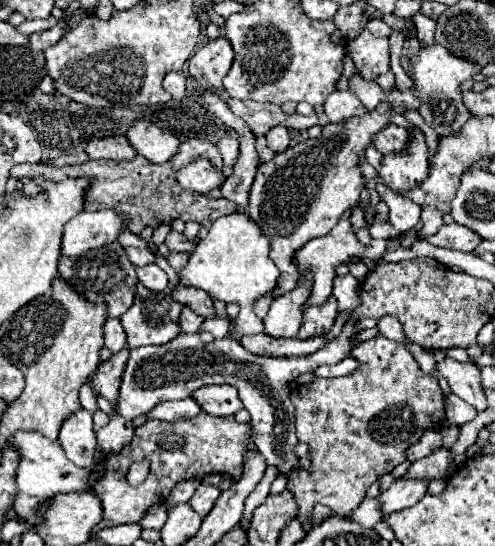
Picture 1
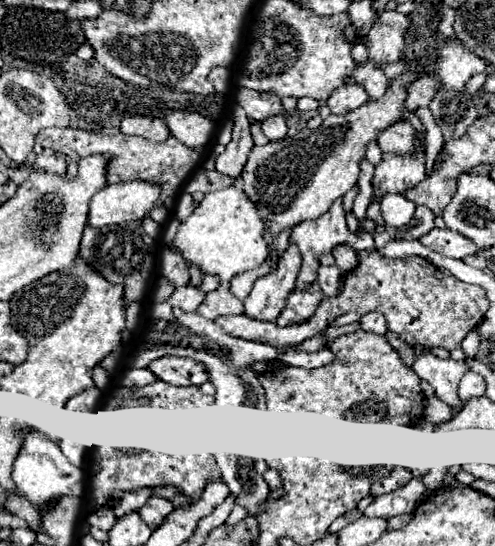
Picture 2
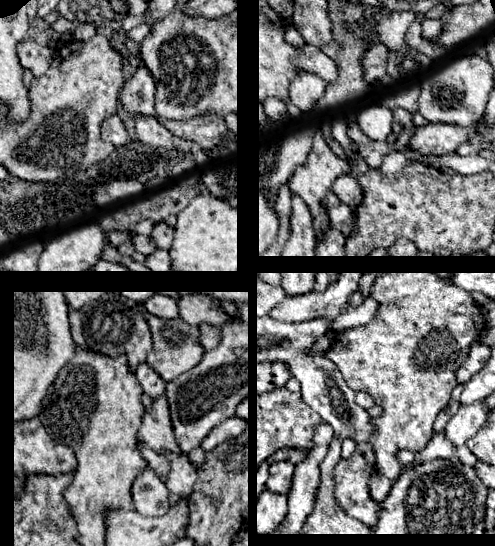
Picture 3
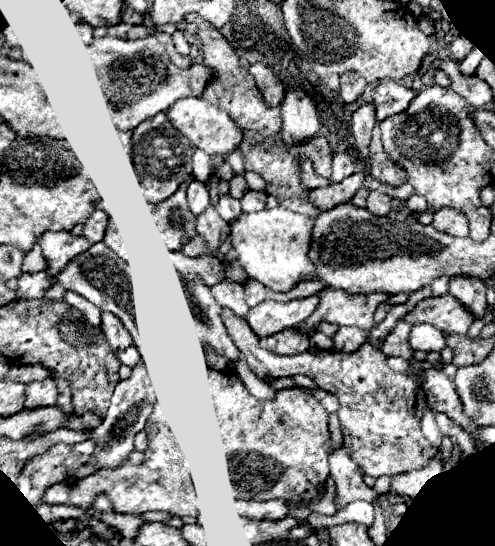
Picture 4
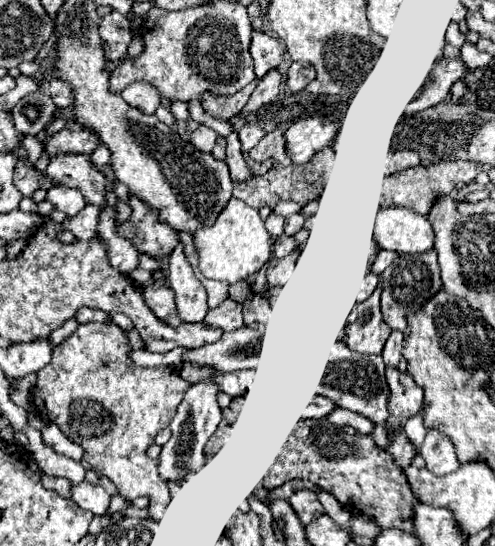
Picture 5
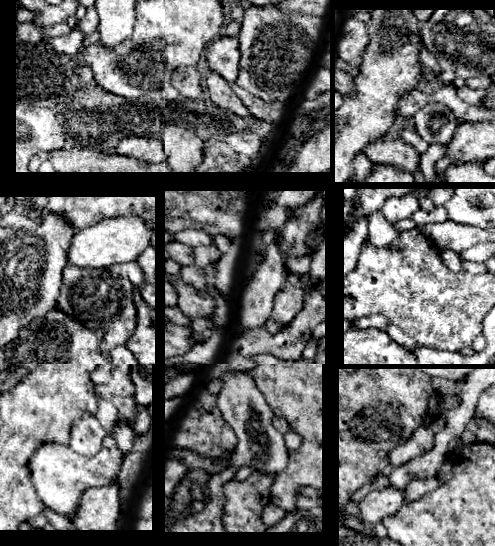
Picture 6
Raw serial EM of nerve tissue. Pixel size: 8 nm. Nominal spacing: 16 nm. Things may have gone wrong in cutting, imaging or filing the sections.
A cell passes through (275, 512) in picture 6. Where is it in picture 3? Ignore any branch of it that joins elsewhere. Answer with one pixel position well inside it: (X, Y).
(381, 487)

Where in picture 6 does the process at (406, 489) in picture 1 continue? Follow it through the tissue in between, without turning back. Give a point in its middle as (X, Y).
(381, 503)

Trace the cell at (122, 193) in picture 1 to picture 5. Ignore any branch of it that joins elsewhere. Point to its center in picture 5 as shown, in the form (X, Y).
(419, 188)

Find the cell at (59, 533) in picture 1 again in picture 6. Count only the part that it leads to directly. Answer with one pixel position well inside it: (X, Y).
(99, 517)

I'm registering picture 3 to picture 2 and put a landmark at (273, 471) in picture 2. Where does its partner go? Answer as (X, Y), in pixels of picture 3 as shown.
(361, 394)

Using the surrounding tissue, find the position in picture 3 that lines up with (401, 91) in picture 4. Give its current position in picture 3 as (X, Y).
(136, 80)

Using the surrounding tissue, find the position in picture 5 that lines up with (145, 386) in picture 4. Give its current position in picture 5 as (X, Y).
(200, 392)

